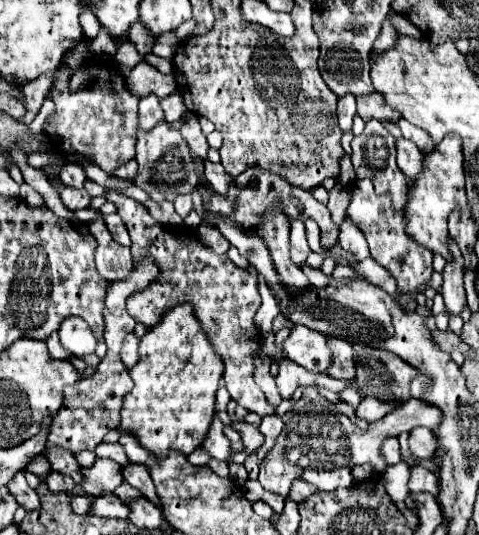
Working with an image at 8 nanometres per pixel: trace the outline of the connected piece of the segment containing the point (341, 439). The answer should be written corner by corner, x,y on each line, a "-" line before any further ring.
409,400
407,404
387,414
383,420
369,424
367,430
359,430
347,416
339,414
333,404
309,406
309,402
299,402
291,408
285,420
287,424
281,436
277,438
275,446
267,452
265,460
261,462
261,472
259,472
261,486
275,494
279,494
279,478
281,480
305,478
307,482
317,484
319,488
325,490
349,488
353,484
353,476
351,476
353,466
367,464
367,462
371,462
379,470
387,466
381,456
381,444
385,438
399,436
403,432
409,432
415,426
425,426
429,430
435,430
435,426
441,422
441,410
423,404
423,400

